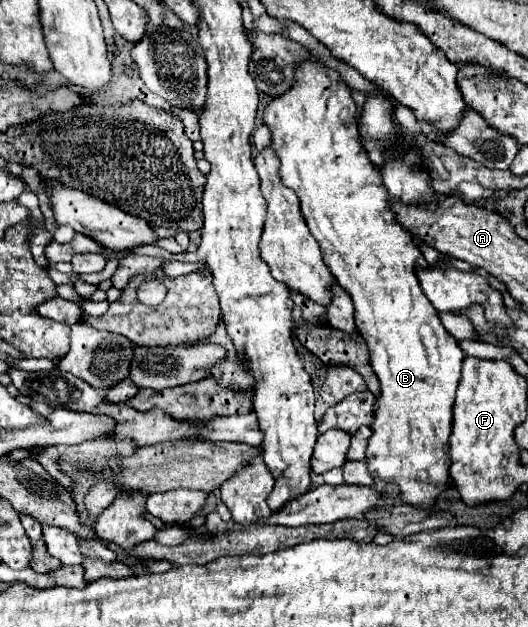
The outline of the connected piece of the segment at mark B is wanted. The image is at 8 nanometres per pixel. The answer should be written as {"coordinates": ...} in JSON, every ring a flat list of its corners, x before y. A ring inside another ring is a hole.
{"coordinates":[[313,54,309,60,295,64,293,72,295,84,269,102,263,120,273,136,271,146,281,160,281,180,299,196,301,212,313,238,321,246,323,262,335,276,337,284,347,290,353,300,355,324,371,350,371,368,381,382,377,416,371,424,373,438,369,438,365,462,369,472,375,476,377,490,383,490,385,484,393,482,403,492,403,502,413,506,431,506,451,480,451,410,465,354,459,348,459,342,443,328,439,312,419,286,417,270,429,268,429,264,417,250,413,236,397,224,393,210,389,210,389,194,383,188,381,174,371,164,359,140,355,118,357,106,351,98,351,88,335,68,323,64]]}

